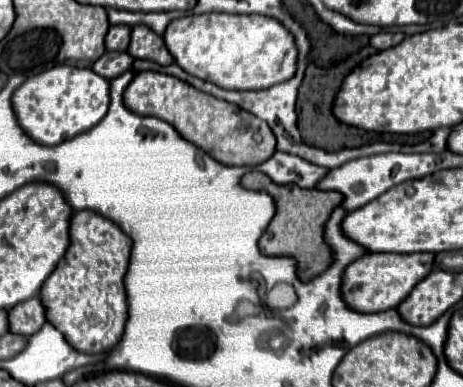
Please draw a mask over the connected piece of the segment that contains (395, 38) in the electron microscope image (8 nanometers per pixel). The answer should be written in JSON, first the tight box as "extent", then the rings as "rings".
{"extent":[370,32,406,50],"rings":[[[380,32],[370,38],[370,44],[378,50],[388,50],[388,48],[398,46],[404,38],[406,38],[406,34],[402,34],[402,32]]]}

